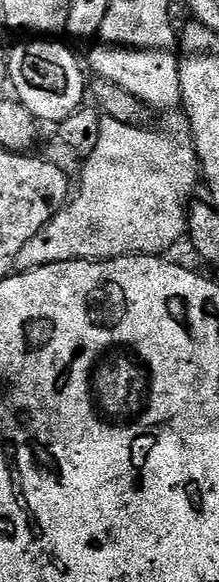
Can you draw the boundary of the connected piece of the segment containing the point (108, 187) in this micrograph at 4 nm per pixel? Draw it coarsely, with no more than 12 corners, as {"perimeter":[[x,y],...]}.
{"perimeter":[[103,116],[25,271],[169,254],[200,166],[185,116]]}

